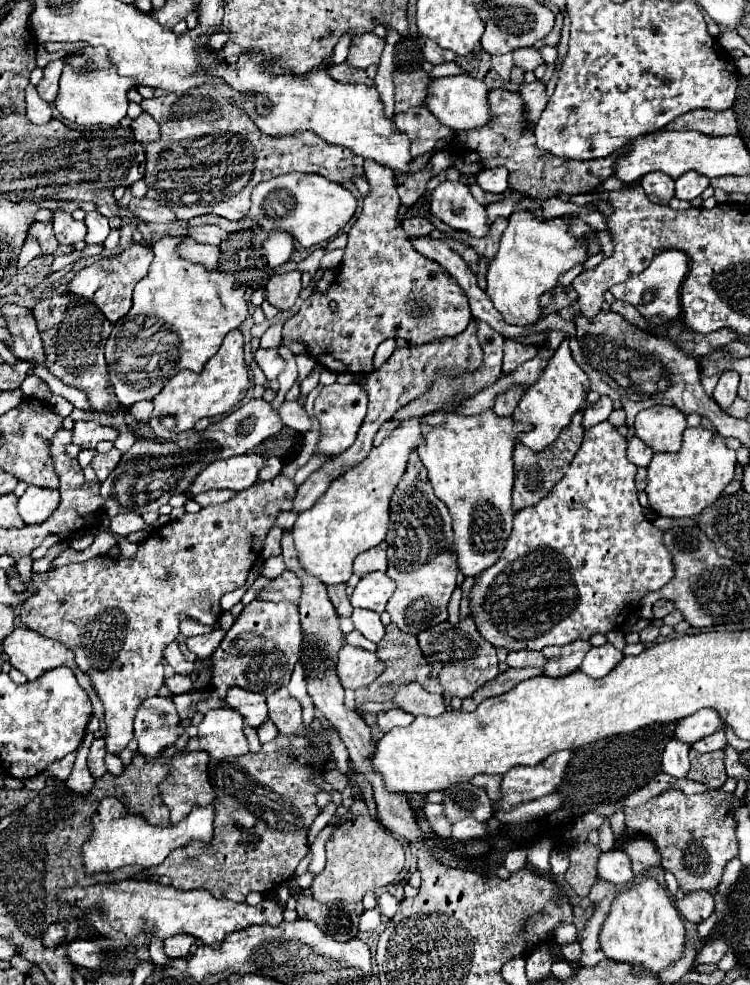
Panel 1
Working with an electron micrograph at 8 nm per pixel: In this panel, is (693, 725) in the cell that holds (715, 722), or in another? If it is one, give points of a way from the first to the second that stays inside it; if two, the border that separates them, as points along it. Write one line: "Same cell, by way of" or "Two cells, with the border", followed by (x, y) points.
Same cell, by way of (703, 717)

